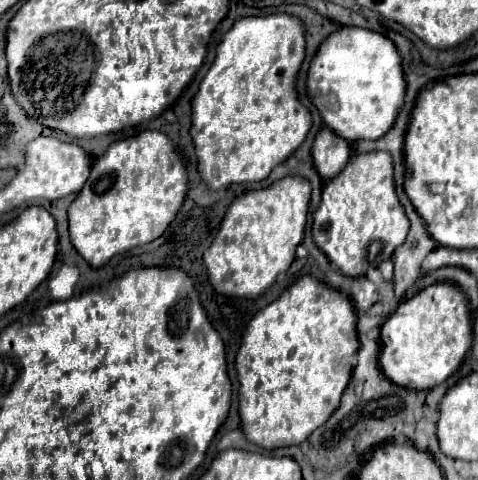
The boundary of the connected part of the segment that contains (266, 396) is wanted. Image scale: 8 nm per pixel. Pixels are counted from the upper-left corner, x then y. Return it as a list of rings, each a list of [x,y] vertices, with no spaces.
[[[302,275],[274,303],[260,309],[248,323],[236,355],[240,381],[240,421],[248,441],[260,447],[290,447],[302,443],[338,409],[352,375],[352,359],[360,349],[356,311],[348,297],[312,275]]]

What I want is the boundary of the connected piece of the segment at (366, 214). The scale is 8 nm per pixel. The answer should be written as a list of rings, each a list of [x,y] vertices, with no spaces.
[[[384,151],[356,153],[338,177],[326,181],[312,225],[316,245],[340,273],[350,277],[366,275],[368,269],[390,259],[406,241],[408,231],[410,221],[396,195],[392,155]]]

